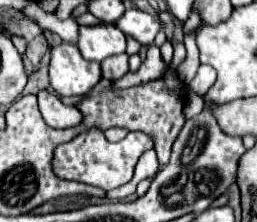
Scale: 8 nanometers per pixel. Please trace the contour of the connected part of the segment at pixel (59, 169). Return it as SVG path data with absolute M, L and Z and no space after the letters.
M92 127L80 135L76 135L68 143L62 143L54 149L52 171L60 179L78 181L78 183L94 185L102 191L110 191L120 185L126 185L132 179L134 167L136 167L140 155L148 149L154 149L154 139L152 139L152 135L148 135L144 131L128 133L122 143L110 143L100 129Z

